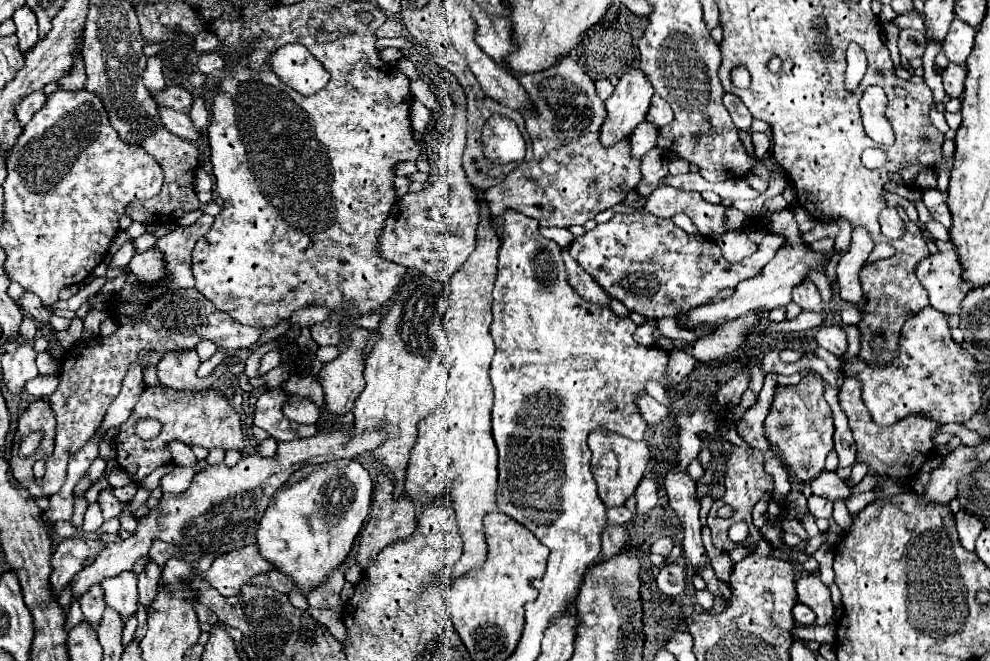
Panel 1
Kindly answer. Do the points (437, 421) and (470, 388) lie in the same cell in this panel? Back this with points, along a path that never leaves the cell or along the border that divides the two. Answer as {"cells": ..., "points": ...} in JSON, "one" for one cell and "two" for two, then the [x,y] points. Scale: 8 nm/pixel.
{"cells":"one","points":[[461,414]]}

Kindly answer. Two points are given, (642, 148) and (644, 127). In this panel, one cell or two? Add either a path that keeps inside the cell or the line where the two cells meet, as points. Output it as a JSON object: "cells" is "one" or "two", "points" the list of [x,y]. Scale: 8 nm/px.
{"cells":"one","points":[[644,138]]}

